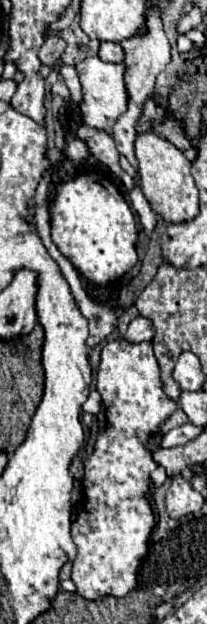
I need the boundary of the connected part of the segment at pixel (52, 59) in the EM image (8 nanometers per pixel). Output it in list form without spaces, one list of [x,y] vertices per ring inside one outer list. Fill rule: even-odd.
[[[48,35],[42,49],[40,49],[40,53],[38,53],[38,57],[44,65],[52,67],[60,59],[64,49],[66,49],[66,41],[60,35]]]

